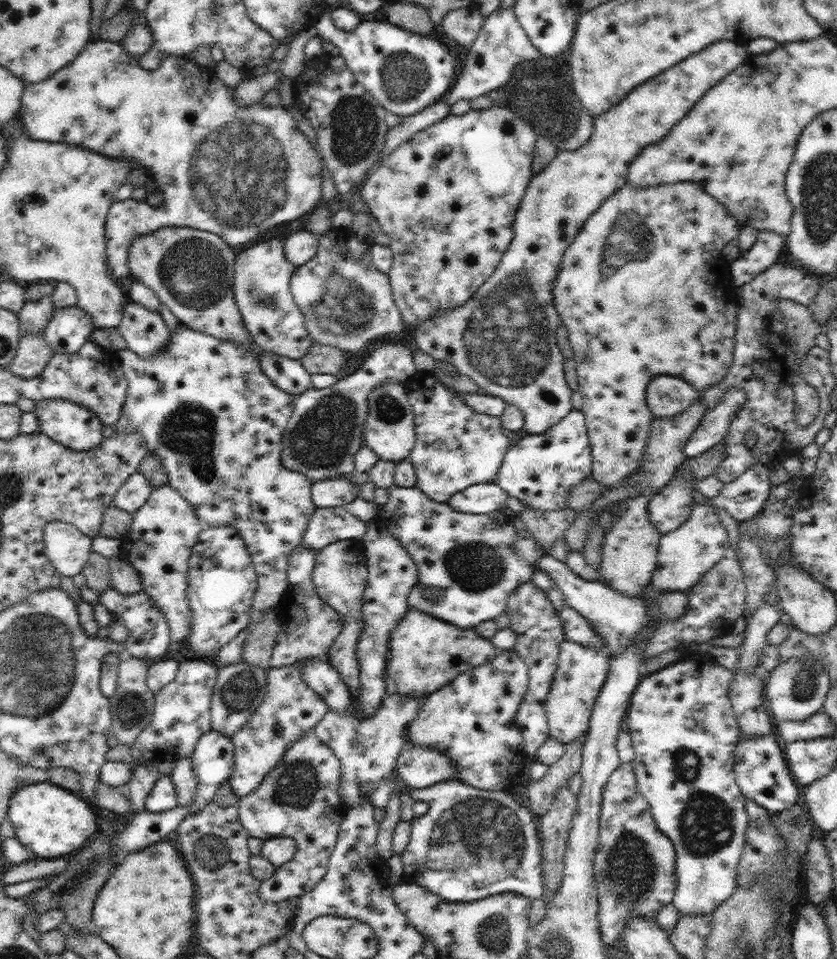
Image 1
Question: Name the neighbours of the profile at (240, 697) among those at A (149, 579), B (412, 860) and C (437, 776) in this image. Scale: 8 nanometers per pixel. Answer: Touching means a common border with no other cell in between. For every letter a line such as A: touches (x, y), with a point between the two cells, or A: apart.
A: apart
B: apart
C: apart

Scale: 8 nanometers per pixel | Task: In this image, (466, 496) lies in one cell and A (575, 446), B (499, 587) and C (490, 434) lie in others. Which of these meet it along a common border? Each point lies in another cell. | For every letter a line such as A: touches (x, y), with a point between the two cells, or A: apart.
A: touches (501, 488)
B: touches (471, 513)
C: touches (469, 487)

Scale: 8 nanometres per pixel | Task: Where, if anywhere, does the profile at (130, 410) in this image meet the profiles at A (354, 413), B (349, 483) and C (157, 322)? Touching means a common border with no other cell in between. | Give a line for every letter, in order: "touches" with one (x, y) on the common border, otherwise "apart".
A: touches (281, 447)
B: touches (312, 497)
C: touches (151, 355)

